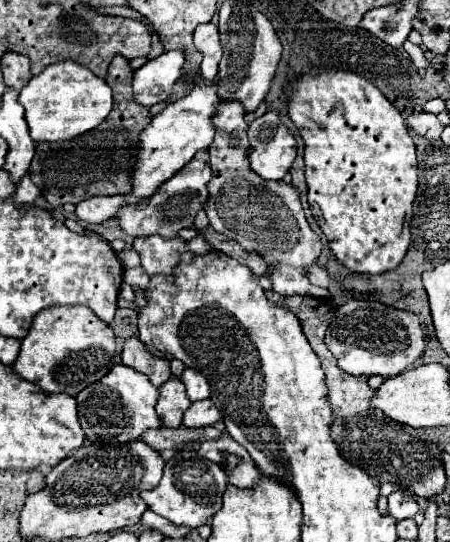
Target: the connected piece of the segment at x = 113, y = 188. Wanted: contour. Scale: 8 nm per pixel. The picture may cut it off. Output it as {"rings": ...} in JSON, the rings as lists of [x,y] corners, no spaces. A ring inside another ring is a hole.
{"rings":[[[114,56],[106,76],[106,82],[114,92],[114,108],[108,114],[108,120],[68,142],[36,144],[36,156],[30,164],[30,176],[32,182],[42,190],[48,204],[78,204],[90,196],[114,196],[132,192],[130,180],[140,148],[138,136],[152,120],[150,108],[134,100],[132,78],[134,70],[130,68],[130,60],[124,56]]]}

